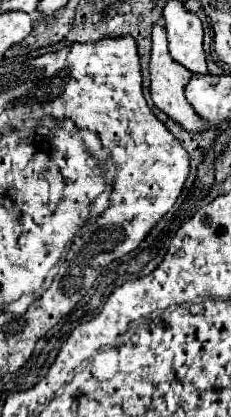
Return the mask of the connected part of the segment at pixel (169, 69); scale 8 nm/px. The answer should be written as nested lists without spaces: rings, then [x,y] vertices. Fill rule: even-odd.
[[[154,24],[154,28],[152,28],[152,56],[150,56],[150,96],[152,96],[152,102],[164,114],[168,114],[172,120],[182,124],[186,130],[200,132],[202,120],[184,96],[184,86],[188,84],[190,76],[192,76],[192,72],[188,72],[188,68],[184,68],[182,64],[172,60],[172,56],[168,52],[168,42],[166,42],[166,30],[160,24]]]

